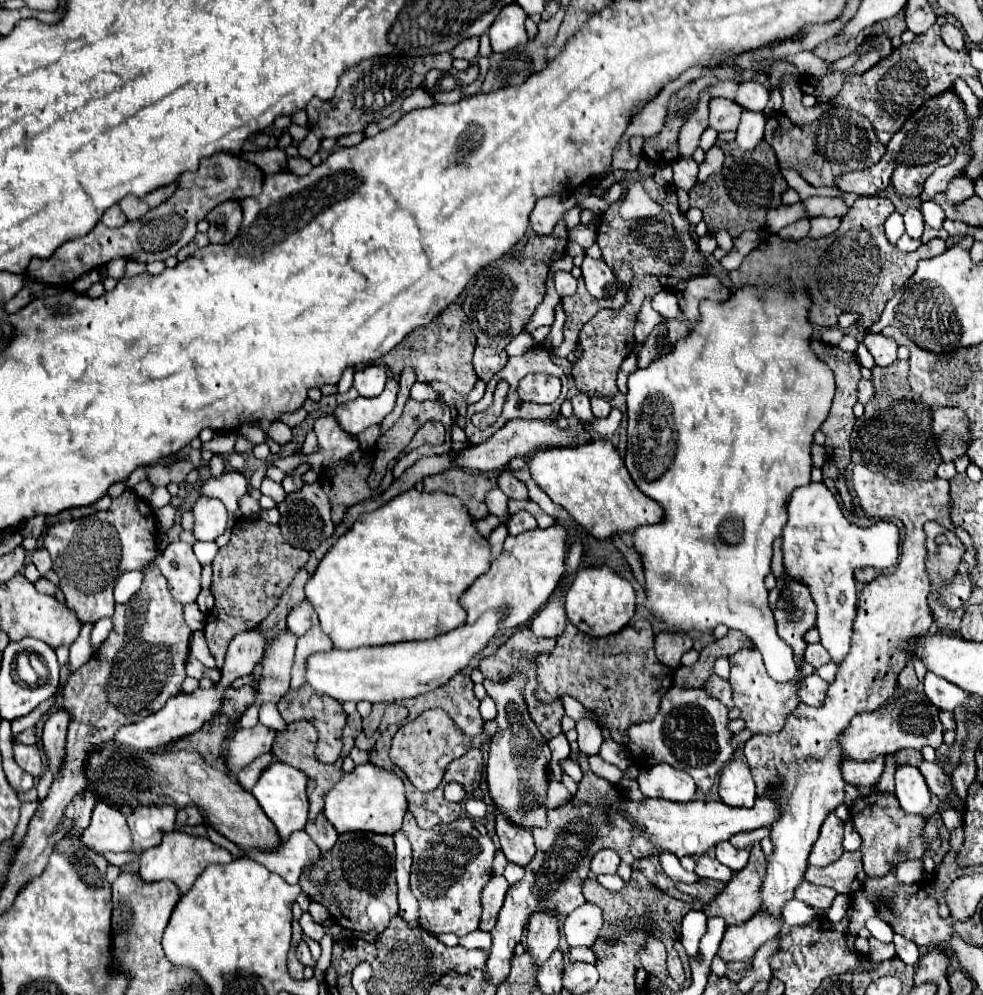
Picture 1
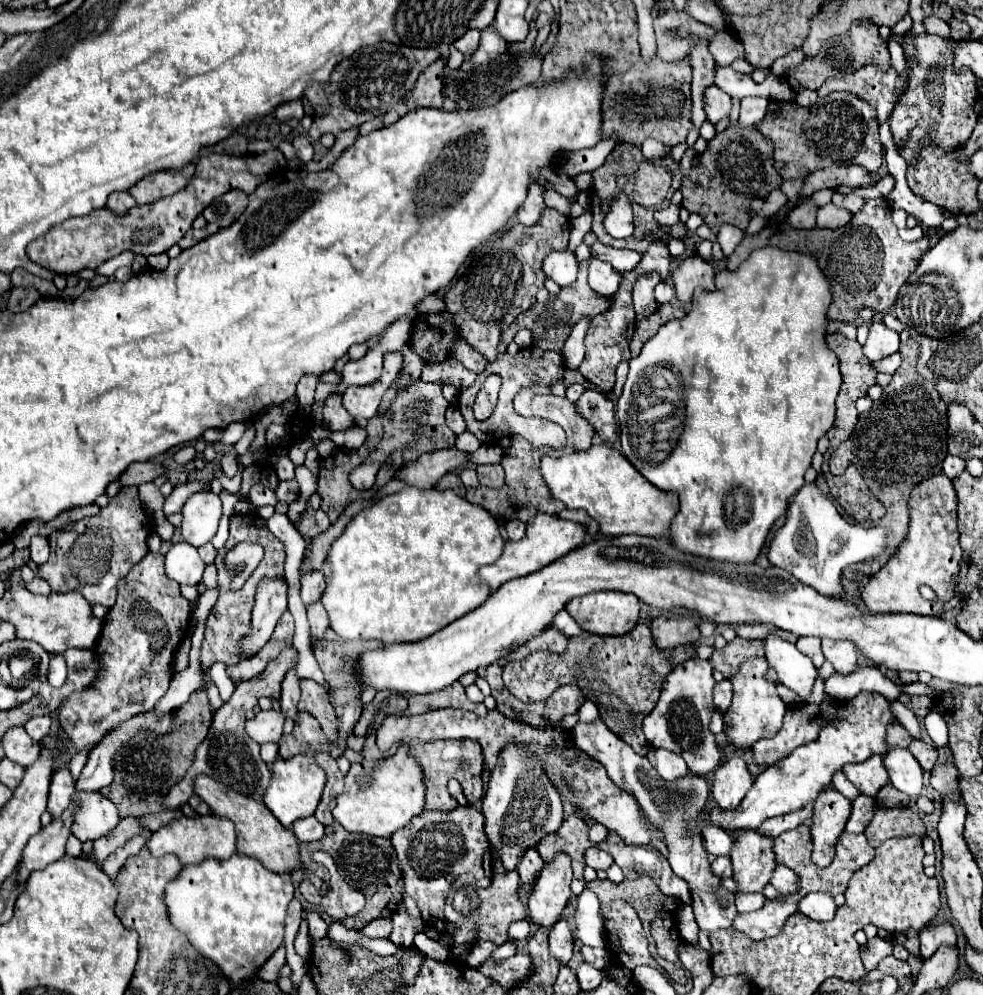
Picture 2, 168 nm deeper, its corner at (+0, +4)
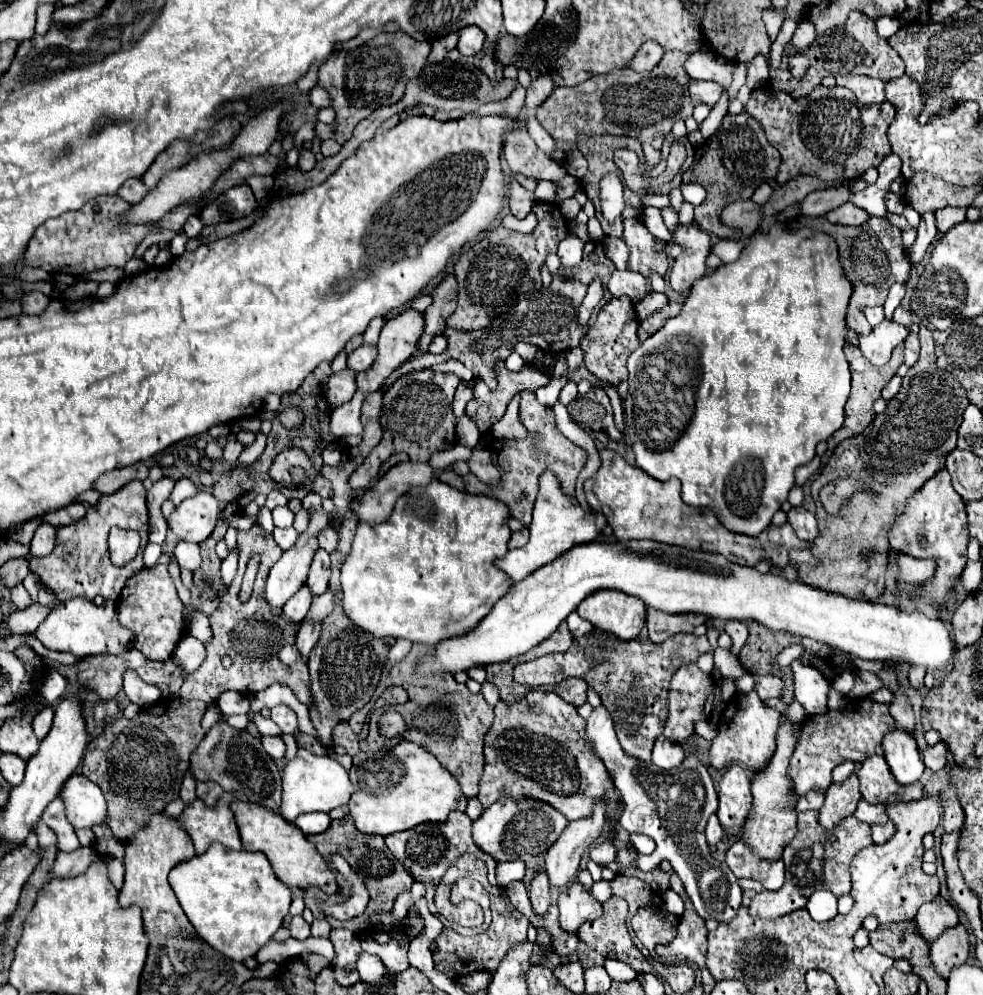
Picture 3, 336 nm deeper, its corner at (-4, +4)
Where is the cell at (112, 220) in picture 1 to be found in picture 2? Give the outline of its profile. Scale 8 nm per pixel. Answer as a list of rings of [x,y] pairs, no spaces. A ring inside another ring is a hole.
[[[120,191],[120,193],[112,193],[110,197],[108,197],[108,203],[106,203],[106,207],[108,209],[112,209],[114,213],[126,213],[130,207],[134,207],[136,205],[136,201],[134,201],[134,197],[128,193],[128,191]]]

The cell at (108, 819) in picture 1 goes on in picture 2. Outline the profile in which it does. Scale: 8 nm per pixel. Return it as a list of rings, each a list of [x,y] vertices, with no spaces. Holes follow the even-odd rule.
[[[76,793],[78,813],[74,815],[72,835],[80,841],[94,841],[112,831],[120,817],[116,805],[100,793]]]

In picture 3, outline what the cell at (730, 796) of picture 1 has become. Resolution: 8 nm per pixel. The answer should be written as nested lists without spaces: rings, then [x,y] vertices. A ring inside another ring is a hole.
[[[732,765],[724,769],[720,789],[720,807],[718,807],[718,819],[728,835],[742,831],[742,821],[746,821],[746,813],[750,811],[750,775],[744,767]]]

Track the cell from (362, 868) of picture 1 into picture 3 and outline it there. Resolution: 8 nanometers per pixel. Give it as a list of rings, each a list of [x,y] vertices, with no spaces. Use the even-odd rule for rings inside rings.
[[[350,817],[332,821],[330,827],[322,835],[316,835],[312,841],[318,845],[318,851],[322,851],[326,855],[340,853],[350,863],[350,867],[358,873],[358,877],[368,887],[368,893],[370,893],[370,899],[372,899],[370,907],[368,907],[370,913],[374,913],[374,911],[376,913],[388,913],[392,909],[392,905],[394,905],[394,899],[400,893],[408,891],[412,887],[412,883],[414,883],[410,873],[388,851],[386,843],[384,841],[374,841],[374,835],[358,833],[354,829],[354,821],[350,821]]]

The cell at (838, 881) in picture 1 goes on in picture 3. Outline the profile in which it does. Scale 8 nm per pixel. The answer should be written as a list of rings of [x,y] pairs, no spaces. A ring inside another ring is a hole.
[[[818,811],[798,813],[798,833],[784,849],[786,865],[786,885],[778,891],[764,891],[752,899],[750,915],[760,919],[776,919],[806,907],[808,897],[818,889],[828,889],[836,897],[850,893],[850,863],[854,855],[872,845],[872,831],[866,823],[858,821],[854,815],[846,817],[834,831],[826,833],[818,823]]]

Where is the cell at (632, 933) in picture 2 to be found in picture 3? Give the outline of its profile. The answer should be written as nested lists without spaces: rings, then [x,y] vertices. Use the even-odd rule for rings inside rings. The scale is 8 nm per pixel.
[[[610,897],[606,903],[602,903],[602,907],[604,913],[594,921],[586,921],[578,931],[578,937],[604,957],[620,959],[632,965],[638,973],[652,973],[652,965],[640,953],[628,933],[628,903],[624,899]]]

